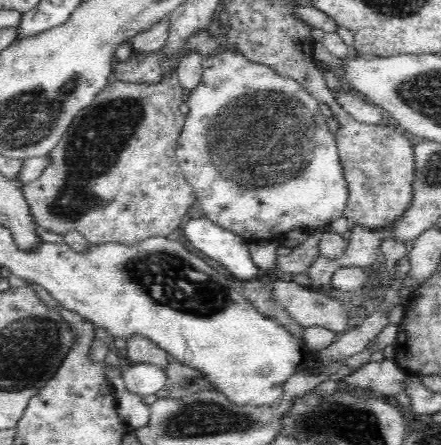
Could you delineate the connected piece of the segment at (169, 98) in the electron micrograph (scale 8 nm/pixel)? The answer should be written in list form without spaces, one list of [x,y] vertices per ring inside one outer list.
[[[167,68],[155,84],[115,80],[103,87],[94,102],[78,112],[59,144],[49,153],[51,164],[37,180],[22,188],[38,226],[62,236],[78,231],[90,244],[109,241],[135,244],[151,236],[167,237],[180,229],[183,216],[196,202],[195,192],[186,182],[175,154],[177,138],[185,124],[185,116],[179,109],[185,97],[175,68]]]

